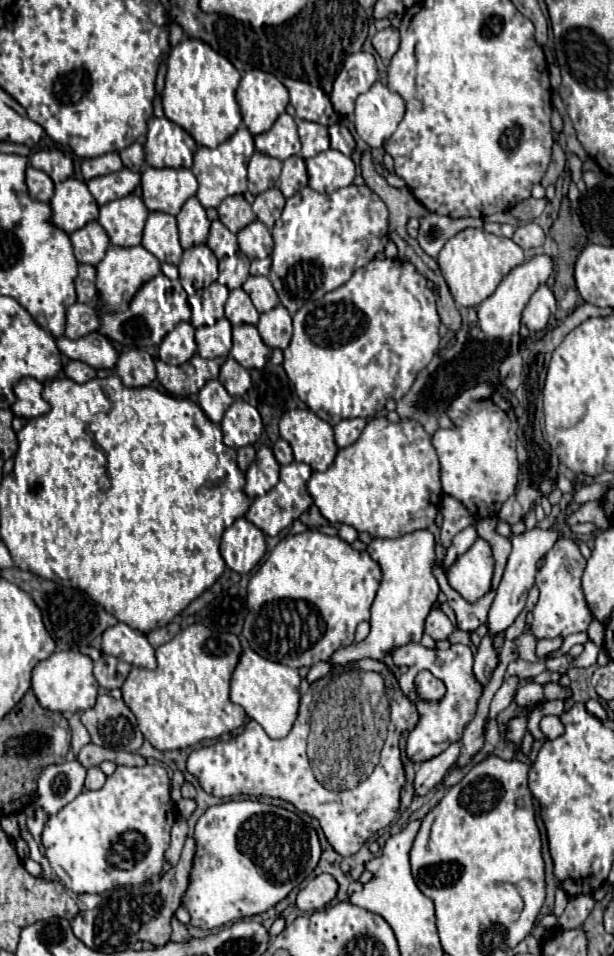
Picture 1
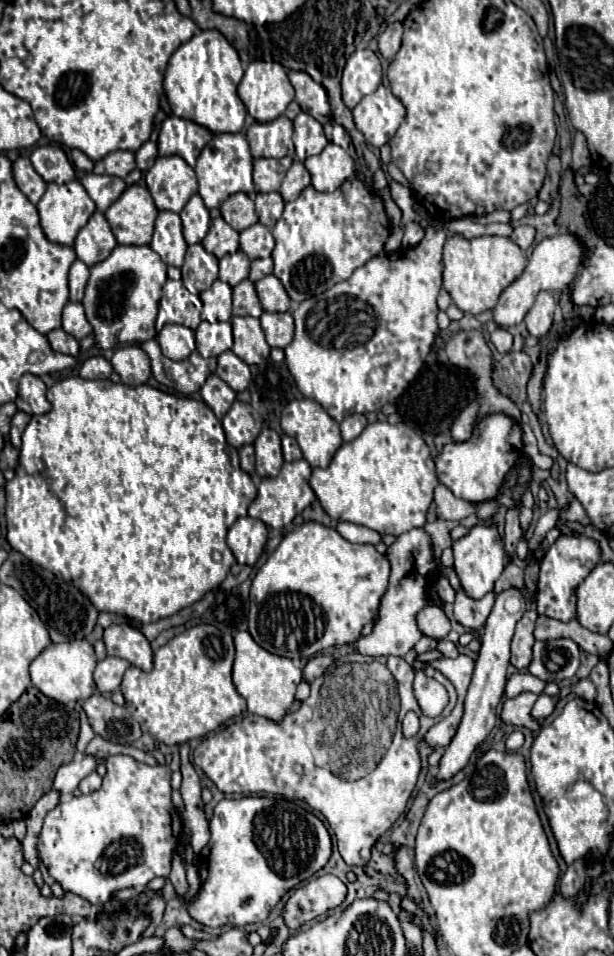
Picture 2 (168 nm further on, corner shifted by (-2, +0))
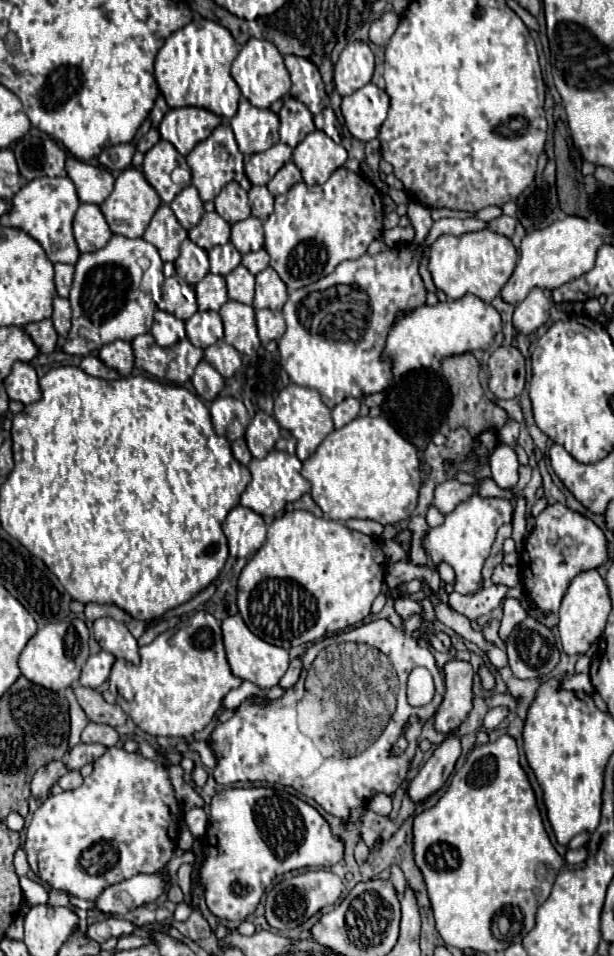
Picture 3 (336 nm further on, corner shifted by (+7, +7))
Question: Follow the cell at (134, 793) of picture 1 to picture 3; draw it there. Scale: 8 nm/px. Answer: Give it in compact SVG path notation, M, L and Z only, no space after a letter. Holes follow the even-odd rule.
M117 746L107 748L107 752L93 762L93 772L85 778L83 786L51 794L33 814L25 836L25 852L31 870L51 888L83 900L95 900L103 888L135 874L159 872L173 858L177 822L181 818L169 774L165 774L161 764L147 760L141 754L129 754Z

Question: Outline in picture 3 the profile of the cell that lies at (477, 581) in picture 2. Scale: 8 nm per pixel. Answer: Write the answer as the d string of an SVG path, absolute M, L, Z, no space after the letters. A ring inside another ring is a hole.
M473 496L471 500L461 502L451 514L447 514L443 526L429 528L427 536L423 538L423 546L435 564L445 560L455 570L455 592L471 594L483 588L483 578L481 578L483 562L489 556L499 526L511 522L511 516L513 508L509 500L499 500L499 498L485 500L481 496Z

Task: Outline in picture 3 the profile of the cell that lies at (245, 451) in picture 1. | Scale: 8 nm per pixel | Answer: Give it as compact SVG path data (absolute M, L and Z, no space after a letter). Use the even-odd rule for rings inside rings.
M239 438L239 440L235 440L235 442L231 442L231 448L233 448L233 456L241 462L241 464L249 464L249 460L251 460L251 452L249 452L249 448L247 448L247 444L245 444L245 440L243 438Z

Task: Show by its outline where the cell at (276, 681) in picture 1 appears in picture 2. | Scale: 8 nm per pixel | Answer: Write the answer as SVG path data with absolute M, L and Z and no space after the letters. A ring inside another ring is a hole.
M238 631L234 635L236 643L236 659L234 659L234 685L238 693L248 701L248 711L260 717L268 717L272 721L280 721L288 707L294 703L296 687L302 681L300 669L280 655L272 655L264 651L248 631Z

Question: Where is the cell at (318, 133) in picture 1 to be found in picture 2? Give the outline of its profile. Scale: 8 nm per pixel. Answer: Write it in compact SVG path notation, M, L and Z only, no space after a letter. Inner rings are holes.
M304 111L298 113L294 119L294 145L296 145L296 157L300 161L304 161L310 155L318 155L328 145L322 125Z

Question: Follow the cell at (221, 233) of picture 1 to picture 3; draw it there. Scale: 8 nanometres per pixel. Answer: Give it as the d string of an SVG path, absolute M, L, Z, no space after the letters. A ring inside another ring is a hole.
M207 212L203 220L189 230L189 238L203 250L211 250L213 246L229 242L229 230L231 226L217 212Z

